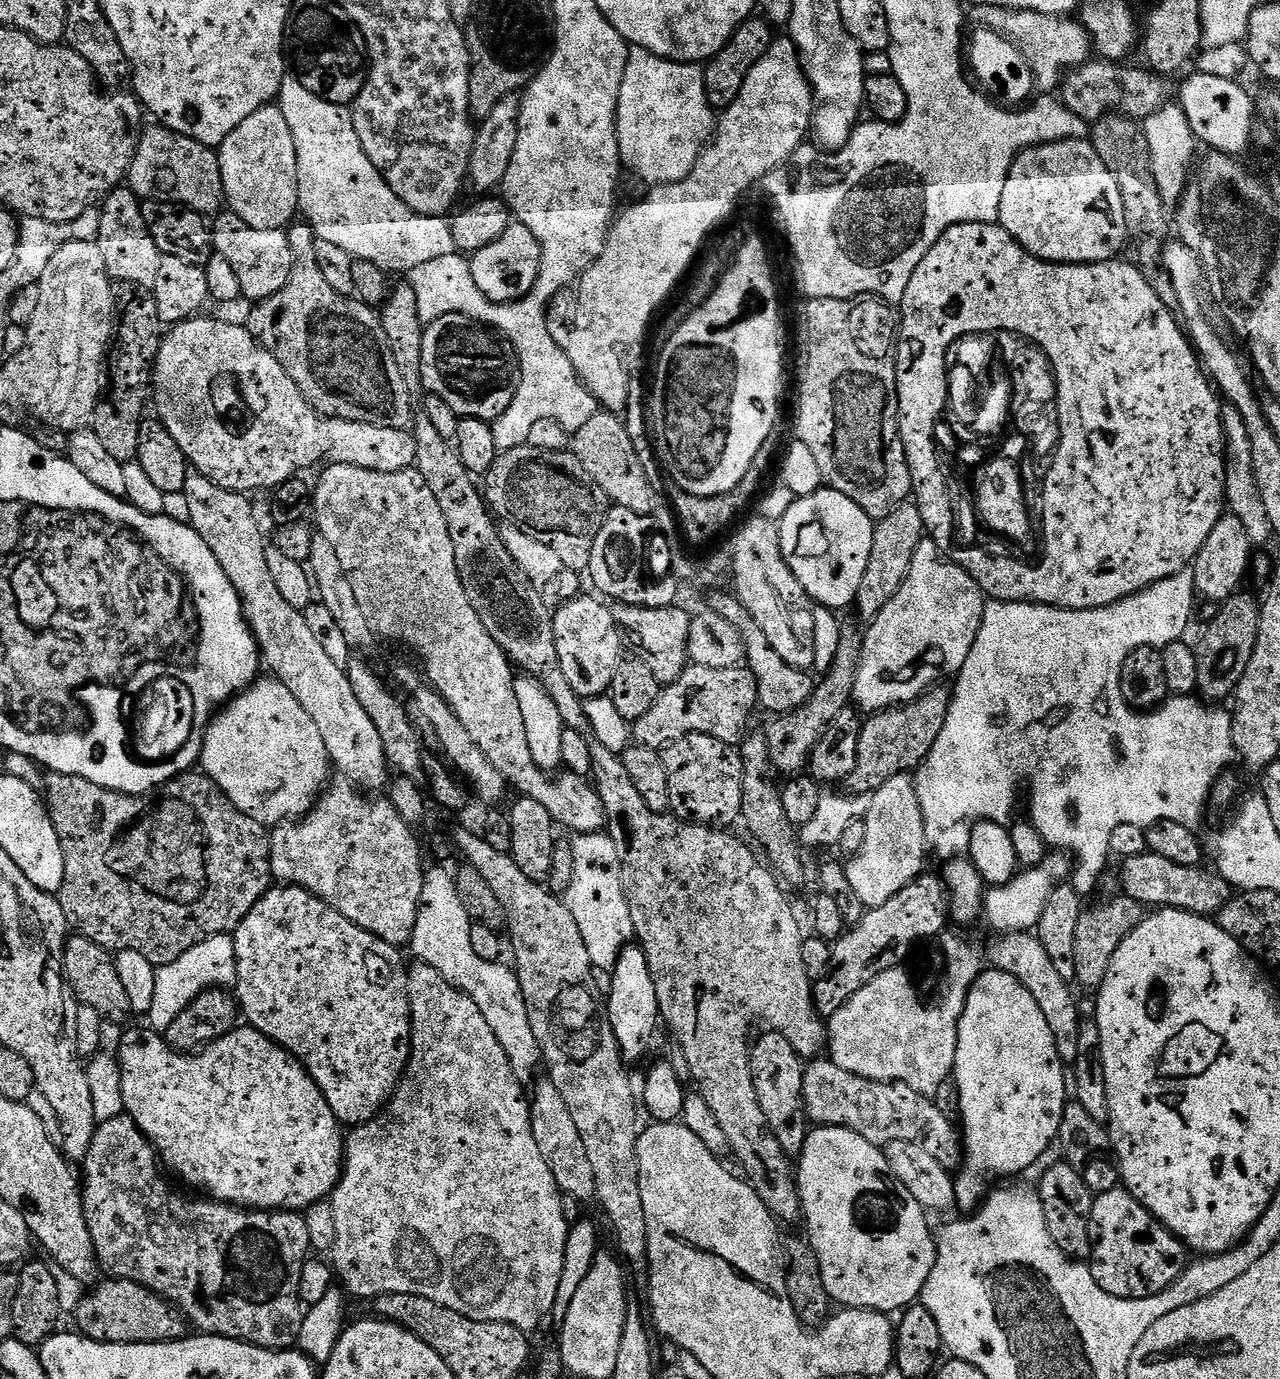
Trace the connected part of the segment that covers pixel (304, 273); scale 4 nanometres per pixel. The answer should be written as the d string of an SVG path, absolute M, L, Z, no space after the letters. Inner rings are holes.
M293 223L290 228L293 257L288 281L273 296L253 307L256 309L246 319L248 331L267 352L272 352L274 358L282 362L286 374L294 378L309 404L325 417L408 428L414 420L412 398L408 394L410 384L404 379L391 348L384 341L380 316L372 313L375 311L358 298L338 294L338 290L326 282L322 270L318 270L314 233L307 223L299 223Z

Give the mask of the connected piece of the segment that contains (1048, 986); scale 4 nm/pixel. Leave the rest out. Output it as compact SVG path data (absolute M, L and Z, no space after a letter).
M1031 931L1010 932L996 938L992 944L992 960L997 969L1009 972L1014 978L1018 978L1034 994L1034 1002L1038 1002L1038 1010L1046 1014L1046 1022L1050 1025L1050 1034L1054 1034L1054 1042L1061 1060L1065 1065L1075 1065L1078 1058L1078 1034L1082 1013L1072 997L1069 981L1054 970L1054 962L1050 962L1050 954L1046 954L1046 946L1042 946L1040 937Z

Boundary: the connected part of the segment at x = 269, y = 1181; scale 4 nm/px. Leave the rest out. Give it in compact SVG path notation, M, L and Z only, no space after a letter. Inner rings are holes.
M148 1026L143 1027L132 1029L129 1027L125 1031L118 1053L124 1110L127 1116L144 1131L145 1136L155 1146L159 1159L167 1167L169 1164L190 1187L205 1188L208 1191L205 1193L211 1199L249 1210L305 1210L304 1208L310 1207L311 1204L316 1204L319 1200L327 1201L331 1197L332 1191L340 1182L340 1173L344 1166L346 1136L334 1110L330 1110L330 1102L326 1102L322 1090L316 1085L312 1075L302 1067L291 1052L251 1026L237 1026L195 1054L177 1052L159 1031Z

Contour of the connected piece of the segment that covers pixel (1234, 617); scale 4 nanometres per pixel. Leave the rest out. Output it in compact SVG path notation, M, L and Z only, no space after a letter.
M1237 590L1219 605L1220 613L1209 622L1208 629L1200 636L1200 641L1195 641L1198 662L1196 692L1205 701L1224 702L1227 696L1229 699L1235 693L1246 670L1246 662L1250 662L1250 654L1254 654L1260 625L1260 600L1244 591Z

